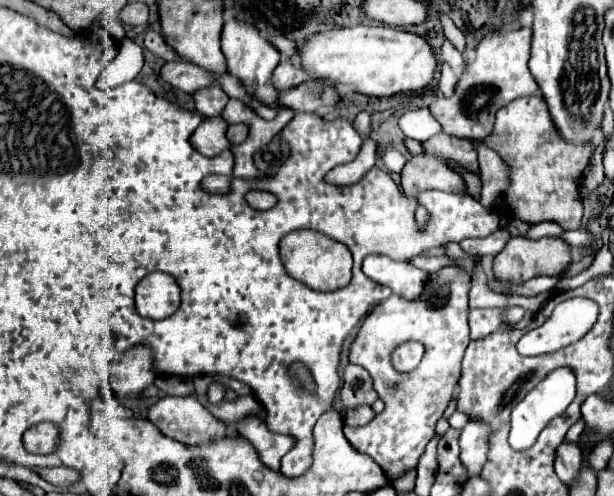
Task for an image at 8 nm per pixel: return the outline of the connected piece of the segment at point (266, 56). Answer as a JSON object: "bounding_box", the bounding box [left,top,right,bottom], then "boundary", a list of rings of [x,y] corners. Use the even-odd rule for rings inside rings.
{"bounding_box":[222,20,294,128],"boundary":[[[228,20],[224,24],[224,30],[222,30],[222,52],[224,52],[226,60],[228,60],[228,72],[238,76],[242,80],[244,88],[252,96],[256,96],[264,104],[275,108],[277,111],[276,118],[278,118],[279,123],[282,121],[282,128],[284,128],[294,116],[294,112],[277,105],[278,90],[274,90],[272,84],[270,84],[270,76],[272,76],[274,68],[280,62],[280,52],[274,48],[274,44],[270,44],[264,36],[260,36],[260,30],[254,24],[240,22],[240,20]]]}

